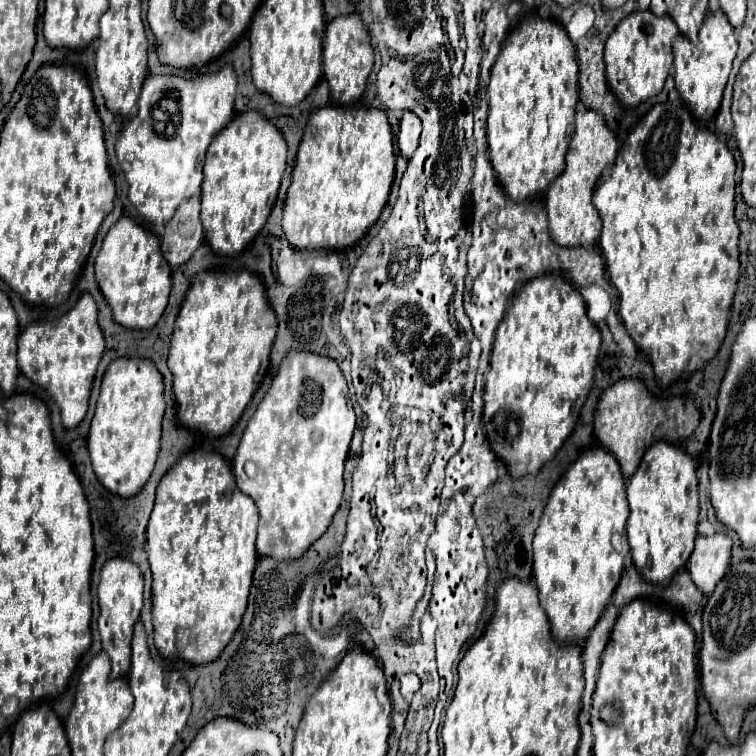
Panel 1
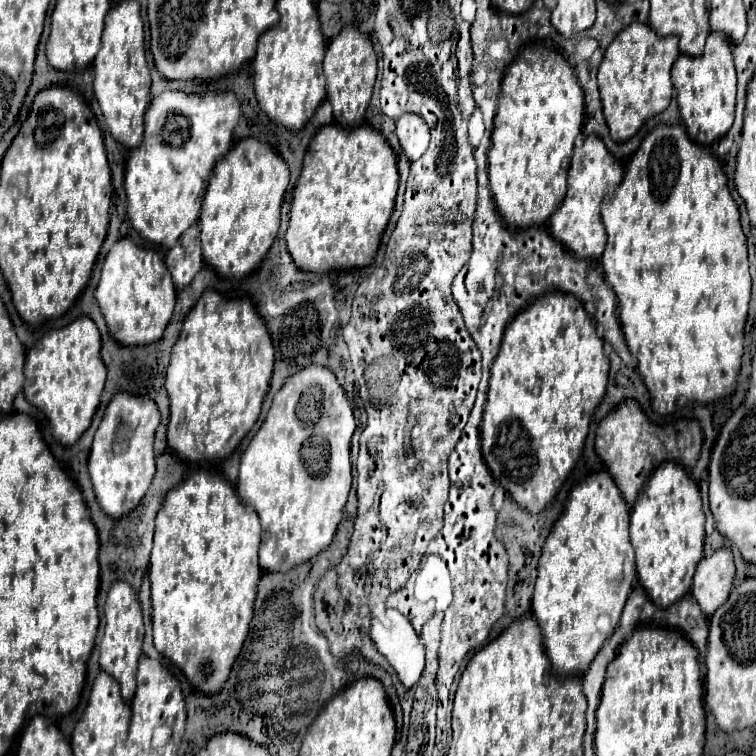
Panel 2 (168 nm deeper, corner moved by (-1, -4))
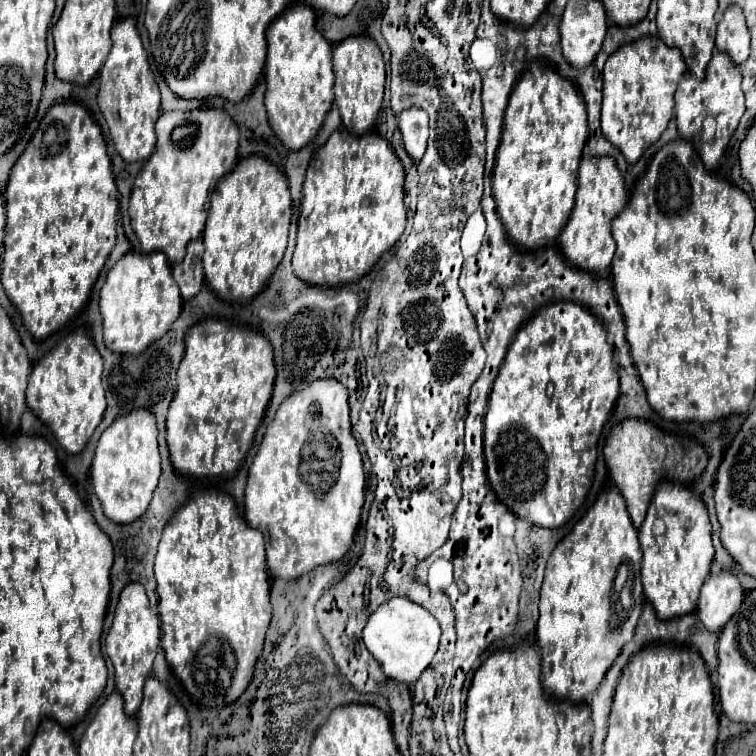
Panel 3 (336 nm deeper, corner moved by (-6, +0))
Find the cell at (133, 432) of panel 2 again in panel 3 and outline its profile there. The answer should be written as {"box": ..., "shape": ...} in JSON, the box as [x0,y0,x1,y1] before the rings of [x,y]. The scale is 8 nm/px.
{"box":[91,408,161,524],"shape":[[[135,408],[133,412],[113,420],[113,424],[101,434],[91,464],[93,488],[105,516],[119,524],[129,524],[137,520],[151,502],[151,496],[159,482],[159,474],[161,456],[157,444],[155,416],[151,412],[145,412],[145,408]]]}

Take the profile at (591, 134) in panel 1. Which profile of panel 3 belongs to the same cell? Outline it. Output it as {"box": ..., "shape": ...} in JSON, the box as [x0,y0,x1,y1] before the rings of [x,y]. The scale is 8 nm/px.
{"box":[559,156,627,272],"shape":[[[611,156],[583,158],[579,166],[579,188],[575,194],[575,206],[559,234],[559,246],[573,266],[589,272],[603,272],[609,268],[615,252],[611,220],[625,208],[625,204],[627,188],[615,160]]]}

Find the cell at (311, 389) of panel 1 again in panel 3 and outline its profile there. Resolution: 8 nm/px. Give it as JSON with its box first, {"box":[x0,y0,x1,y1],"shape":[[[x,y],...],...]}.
{"box":[245,378,363,580],"shape":[[[331,378],[313,380],[303,390],[281,402],[273,424],[265,430],[263,442],[249,468],[245,486],[245,518],[259,528],[271,548],[267,548],[267,568],[273,578],[295,580],[317,566],[341,560],[353,542],[363,508],[363,462],[351,434],[349,390]]]}

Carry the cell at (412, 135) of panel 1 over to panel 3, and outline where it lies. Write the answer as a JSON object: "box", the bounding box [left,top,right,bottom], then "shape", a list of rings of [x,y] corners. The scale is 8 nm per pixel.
{"box":[397,108,429,160],"shape":[[[409,108],[403,110],[397,120],[407,154],[413,160],[421,160],[429,138],[429,116],[421,108]]]}

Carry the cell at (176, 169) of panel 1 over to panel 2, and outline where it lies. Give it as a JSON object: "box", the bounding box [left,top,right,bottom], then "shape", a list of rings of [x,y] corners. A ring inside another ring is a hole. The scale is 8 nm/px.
{"box":[124,90,240,250],"shape":[[[166,90],[150,102],[144,116],[144,142],[130,150],[124,174],[128,218],[144,240],[170,250],[180,234],[198,220],[210,172],[232,148],[232,132],[238,124],[238,116],[240,108],[232,92],[210,92],[200,96]],[[168,116],[184,116],[188,120],[188,130],[176,132],[176,138],[166,138],[164,124]]]}

